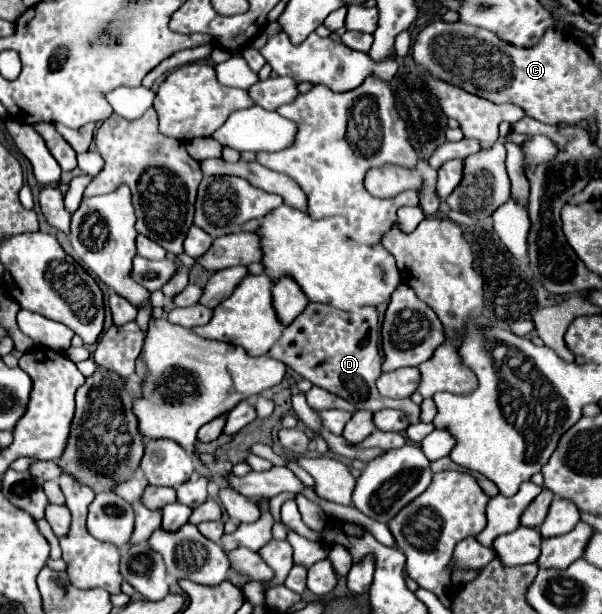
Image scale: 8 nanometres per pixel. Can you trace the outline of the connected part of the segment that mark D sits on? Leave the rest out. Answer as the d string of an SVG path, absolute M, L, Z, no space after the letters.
M310 302L304 312L282 332L274 342L268 356L282 360L290 370L310 380L350 404L358 410L378 412L382 408L402 410L410 424L420 422L420 406L412 400L390 400L382 398L376 390L376 378L382 374L382 358L378 352L378 310L374 306L358 308L354 312L342 312L334 306Z

